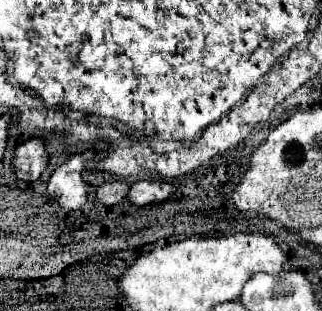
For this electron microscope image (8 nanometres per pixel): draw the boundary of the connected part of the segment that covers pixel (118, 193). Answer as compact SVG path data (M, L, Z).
M105 182L95 188L95 198L101 204L111 206L111 204L117 204L119 200L123 200L127 196L127 192L129 192L129 186L123 182Z

